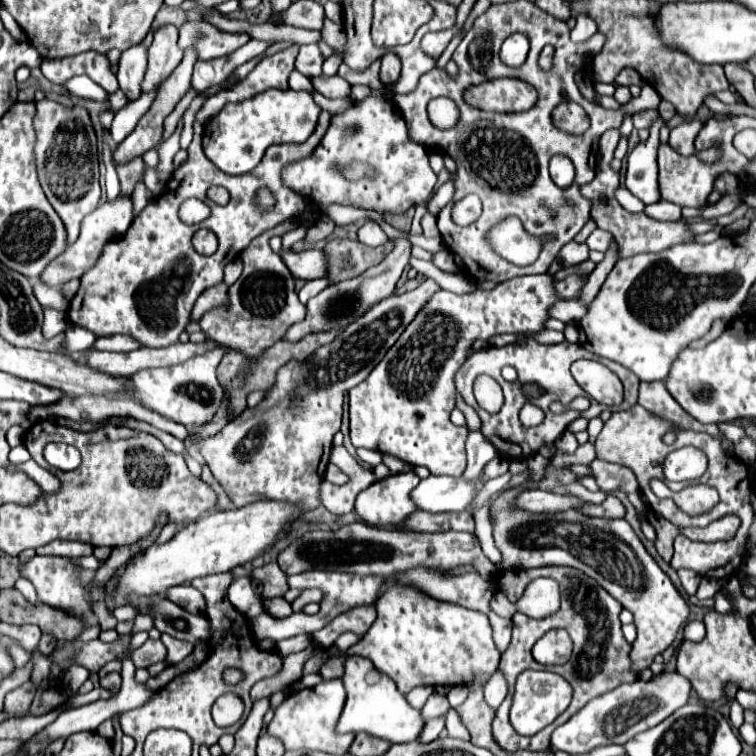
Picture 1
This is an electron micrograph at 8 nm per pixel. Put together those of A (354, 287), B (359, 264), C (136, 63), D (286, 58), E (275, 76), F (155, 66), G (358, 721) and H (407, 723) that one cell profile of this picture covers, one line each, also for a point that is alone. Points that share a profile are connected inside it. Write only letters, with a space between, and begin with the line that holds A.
A
B
C
D E
F
G H

